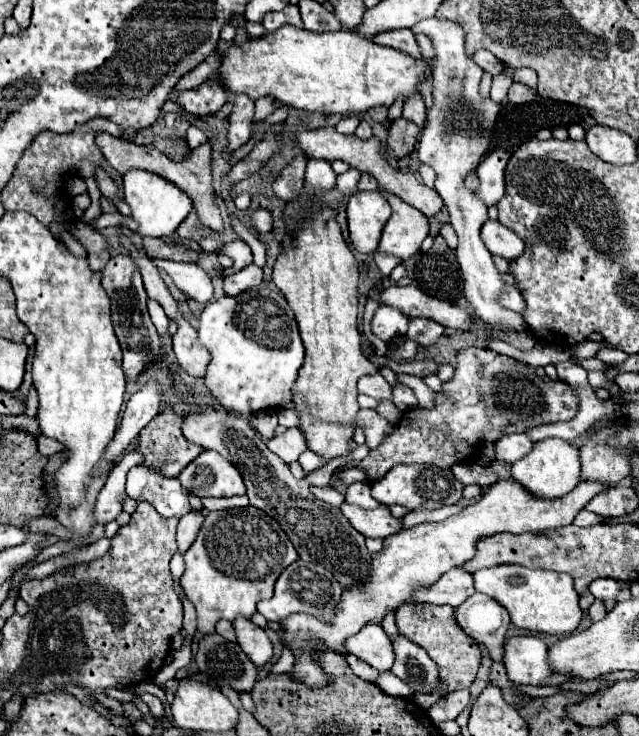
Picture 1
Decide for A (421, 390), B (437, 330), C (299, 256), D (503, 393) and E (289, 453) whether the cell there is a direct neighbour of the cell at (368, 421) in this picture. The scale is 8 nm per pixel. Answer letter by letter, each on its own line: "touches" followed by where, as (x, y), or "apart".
A: apart
B: apart
C: touches (356, 416)
D: touches (384, 438)
E: apart

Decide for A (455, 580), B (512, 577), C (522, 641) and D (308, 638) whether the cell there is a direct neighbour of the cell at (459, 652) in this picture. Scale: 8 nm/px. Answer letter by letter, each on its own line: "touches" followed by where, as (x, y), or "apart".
A: touches (438, 604)
B: apart
C: apart
D: touches (407, 604)

